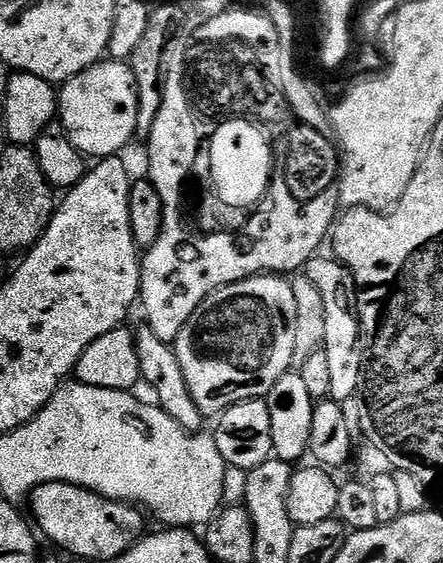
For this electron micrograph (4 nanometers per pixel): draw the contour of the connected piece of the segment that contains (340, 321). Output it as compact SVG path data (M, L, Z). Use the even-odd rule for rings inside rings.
M316 255L307 260L305 275L323 300L325 307L325 335L321 352L329 359L329 383L333 387L344 385L347 391L360 388L365 360L364 346L359 346L359 321L351 314L351 301L347 298L347 288L352 288L353 278L346 265L334 256Z

